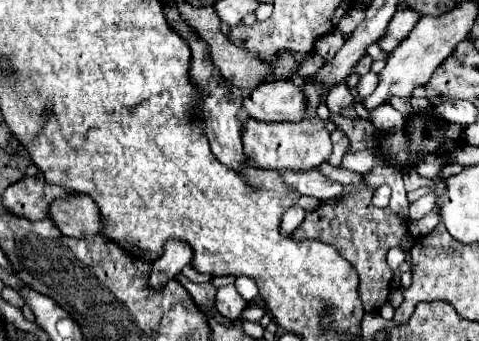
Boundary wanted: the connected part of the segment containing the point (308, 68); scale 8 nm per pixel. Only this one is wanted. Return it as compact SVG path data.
M309 55L309 57L305 59L305 63L297 69L297 75L309 77L309 75L317 73L321 67L323 67L323 59L315 59L315 55Z

